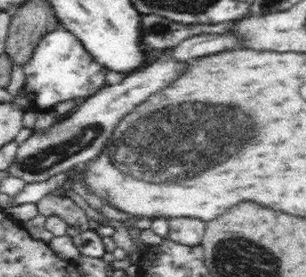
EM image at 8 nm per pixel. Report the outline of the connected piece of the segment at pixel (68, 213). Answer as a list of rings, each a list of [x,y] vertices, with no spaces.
[[[44,196],[42,200],[35,201],[36,210],[42,216],[52,214],[62,218],[67,225],[66,234],[71,237],[89,229],[88,218],[85,211],[67,196]]]

